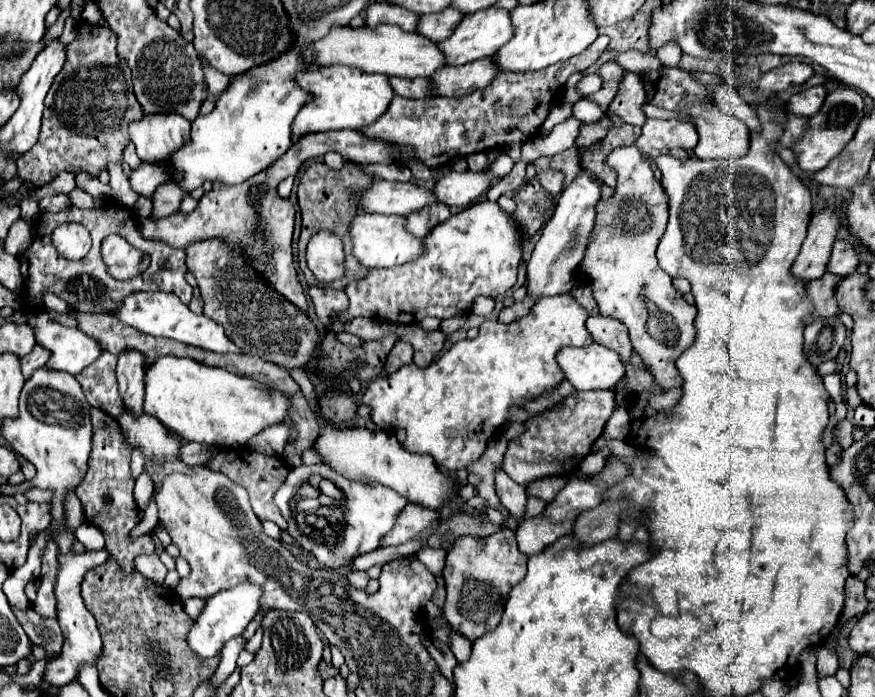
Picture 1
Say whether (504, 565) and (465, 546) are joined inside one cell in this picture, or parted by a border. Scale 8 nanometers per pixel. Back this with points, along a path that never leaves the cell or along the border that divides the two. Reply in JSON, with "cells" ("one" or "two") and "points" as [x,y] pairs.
{"cells":"one","points":[[482,566]]}

